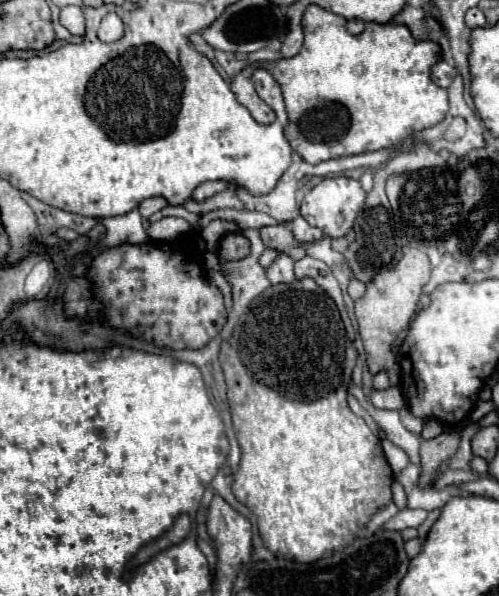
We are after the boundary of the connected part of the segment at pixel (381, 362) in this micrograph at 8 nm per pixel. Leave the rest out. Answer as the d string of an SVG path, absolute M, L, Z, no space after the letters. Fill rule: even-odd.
M402 248L402 258L396 266L380 270L372 282L366 286L366 294L362 300L356 300L356 318L358 318L358 330L366 348L366 360L368 370L372 374L388 372L390 384L400 384L400 366L396 362L396 356L392 354L392 342L398 338L402 330L408 328L412 318L418 312L418 302L422 296L422 286L430 280L430 262L428 256L420 250Z

